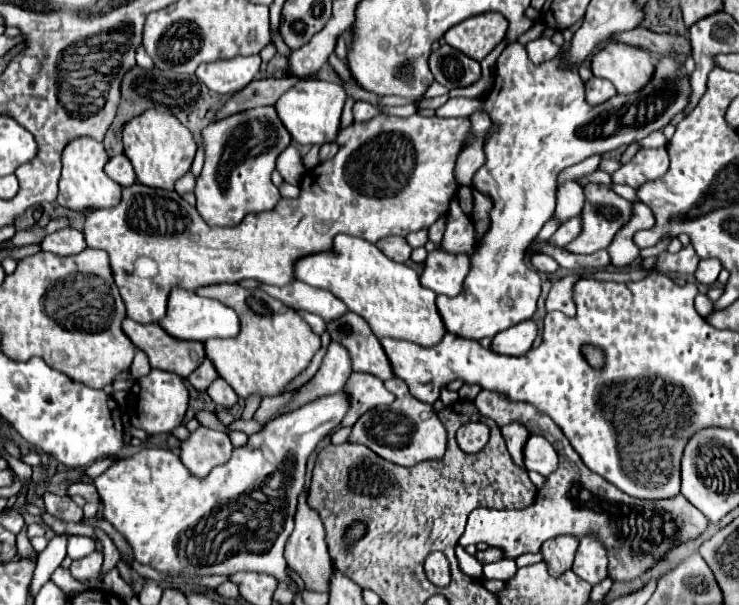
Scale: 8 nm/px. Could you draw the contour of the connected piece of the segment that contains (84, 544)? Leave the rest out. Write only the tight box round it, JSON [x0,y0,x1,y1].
[68,536,96,560]

